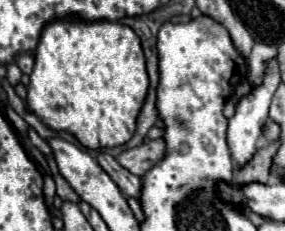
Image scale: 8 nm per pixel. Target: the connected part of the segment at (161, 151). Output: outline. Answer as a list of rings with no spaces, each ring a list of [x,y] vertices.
[[[163,138],[151,140],[147,144],[141,144],[137,148],[125,150],[123,154],[119,154],[119,162],[121,166],[125,166],[129,172],[137,174],[137,176],[145,176],[157,162],[161,162],[167,156],[167,146]]]

